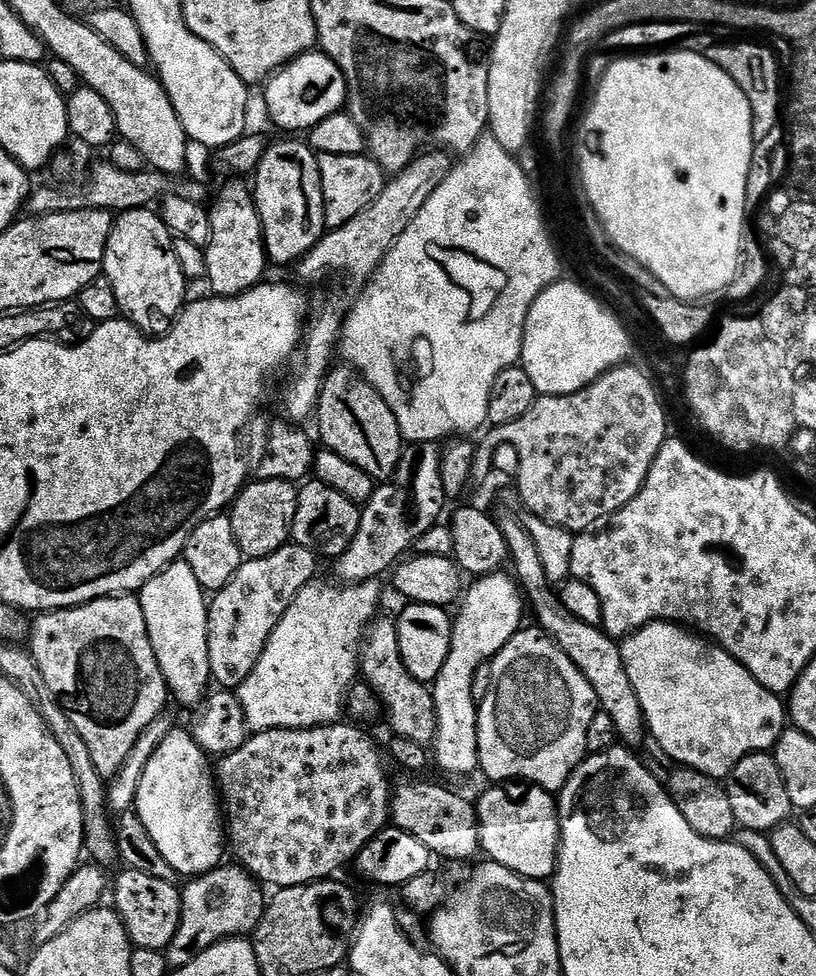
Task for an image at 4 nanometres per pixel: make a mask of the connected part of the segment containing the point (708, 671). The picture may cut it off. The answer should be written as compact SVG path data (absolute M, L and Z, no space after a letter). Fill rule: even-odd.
M657 622L655 624L647 624L645 628L640 628L633 632L632 635L623 637L620 650L622 662L625 664L625 672L629 675L630 685L632 685L634 694L637 695L638 702L641 704L641 710L644 712L644 722L647 731L650 733L651 739L652 736L656 739L657 746L673 760L673 765L693 768L702 774L723 781L732 773L734 766L738 766L738 762L742 758L749 756L750 753L771 753L775 749L776 743L779 742L780 735L786 731L785 701L777 693L766 690L766 686L759 684L754 678L754 674L750 674L750 670L746 670L746 666L739 664L727 650L715 642L709 642L703 635L693 634L689 629L678 624Z

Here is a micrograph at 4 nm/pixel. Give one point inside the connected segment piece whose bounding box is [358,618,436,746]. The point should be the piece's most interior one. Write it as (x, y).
(408, 703)

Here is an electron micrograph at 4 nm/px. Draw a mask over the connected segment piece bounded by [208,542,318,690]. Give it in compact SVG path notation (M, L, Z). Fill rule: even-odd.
M289 542L282 545L274 554L266 554L266 558L254 558L253 560L244 560L238 566L234 578L222 586L209 599L208 602L208 649L210 650L210 670L212 671L212 680L215 681L221 689L236 690L246 678L250 678L250 670L258 666L258 658L262 658L264 644L274 634L274 626L286 614L290 602L306 585L317 579L316 563L318 557L316 553L306 550L306 546Z

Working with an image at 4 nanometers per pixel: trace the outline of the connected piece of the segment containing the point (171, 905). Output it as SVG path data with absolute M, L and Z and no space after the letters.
M133 868L121 873L117 880L115 877L114 887L110 892L114 911L119 914L121 922L126 926L128 936L135 947L164 952L178 930L181 889L176 884L150 878L150 874L142 874Z

